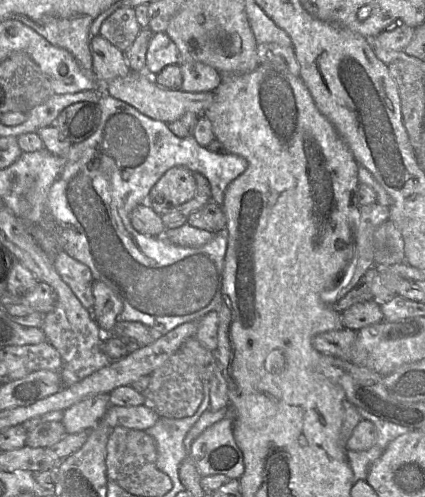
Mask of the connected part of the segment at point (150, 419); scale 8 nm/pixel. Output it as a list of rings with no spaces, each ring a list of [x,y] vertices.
[[[110,405],[103,419],[112,428],[122,426],[129,429],[145,431],[153,427],[160,419],[160,416],[145,405],[130,407]]]

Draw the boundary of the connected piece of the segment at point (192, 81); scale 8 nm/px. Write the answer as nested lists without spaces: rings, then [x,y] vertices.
[[[179,60],[179,67],[182,74],[180,90],[184,92],[213,92],[221,82],[222,75],[213,67],[201,62]]]

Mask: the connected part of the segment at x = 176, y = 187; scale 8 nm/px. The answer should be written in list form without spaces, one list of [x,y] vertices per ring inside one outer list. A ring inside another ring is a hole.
[[[174,166],[152,187],[147,203],[161,216],[193,199],[196,194],[194,173],[184,166]]]

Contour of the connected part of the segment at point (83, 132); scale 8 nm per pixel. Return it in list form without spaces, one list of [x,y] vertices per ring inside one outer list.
[[[82,101],[63,109],[54,124],[72,144],[78,144],[96,131],[100,118],[98,103]]]

